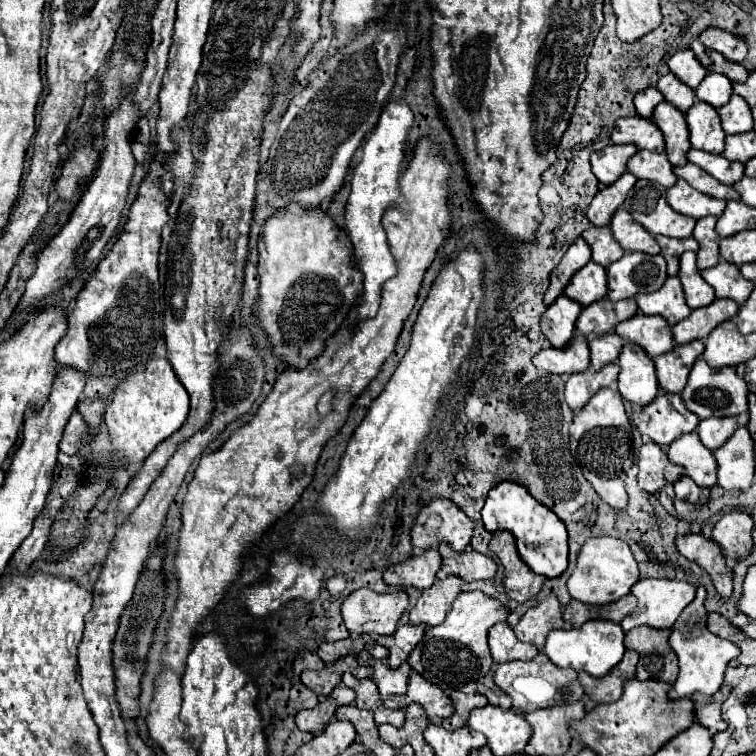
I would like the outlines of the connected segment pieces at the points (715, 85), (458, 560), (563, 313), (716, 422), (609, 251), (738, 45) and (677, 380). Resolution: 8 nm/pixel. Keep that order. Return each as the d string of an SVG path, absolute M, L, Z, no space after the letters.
M709 72L703 82L697 86L695 94L699 96L699 100L711 104L713 108L721 108L723 104L729 102L733 90L731 90L731 80L723 74L715 74Z
M439 544L439 554L443 556L443 566L437 572L437 578L441 580L453 574L463 578L465 582L475 582L475 580L493 578L497 572L497 564L493 562L493 558L479 554L475 550L459 554L449 544Z
M561 294L551 306L547 306L541 316L541 330L555 348L563 348L571 340L581 310L583 306L567 298L565 294Z
M707 418L699 422L697 434L709 450L717 450L731 438L737 428L737 418Z
M593 226L583 232L583 238L591 246L591 252L593 252L591 260L601 264L603 268L607 268L611 262L619 260L625 254L625 250L615 242L609 226L603 226L603 228Z
M707 28L701 36L699 42L703 42L707 48L721 52L725 58L729 58L731 62L743 62L747 56L747 46L745 40L741 36L729 34L725 30L719 28Z
M693 340L689 344L675 346L667 354L657 356L653 362L655 362L659 386L665 392L679 394L687 384L687 376L691 372L693 362L703 354L703 350L705 350L705 344L701 340Z

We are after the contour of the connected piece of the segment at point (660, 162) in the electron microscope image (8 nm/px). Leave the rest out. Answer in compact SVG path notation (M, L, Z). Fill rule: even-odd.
M639 150L627 164L627 170L635 174L637 178L651 180L655 184L661 184L665 188L673 186L677 182L677 176L673 174L673 166L669 164L665 154Z

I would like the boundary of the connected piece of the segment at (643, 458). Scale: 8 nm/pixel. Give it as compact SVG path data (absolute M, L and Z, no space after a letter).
M647 442L639 450L639 488L653 494L667 484L673 484L685 474L685 468L679 464L671 464L665 450L655 442Z

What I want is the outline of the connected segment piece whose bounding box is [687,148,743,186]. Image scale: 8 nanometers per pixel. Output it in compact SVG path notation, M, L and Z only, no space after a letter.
M691 148L687 158L689 158L689 162L697 164L699 168L709 172L713 178L717 178L723 184L731 186L731 184L735 184L737 180L743 178L743 164L741 162L731 162L721 154L711 154L711 152Z

